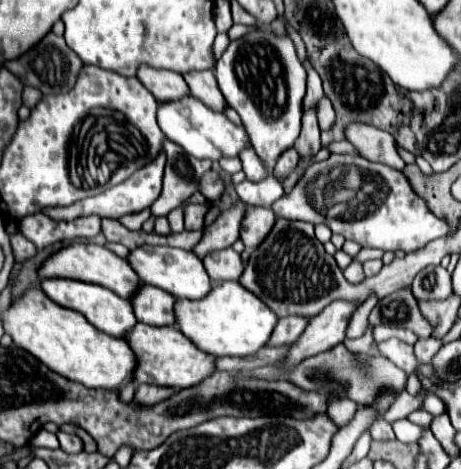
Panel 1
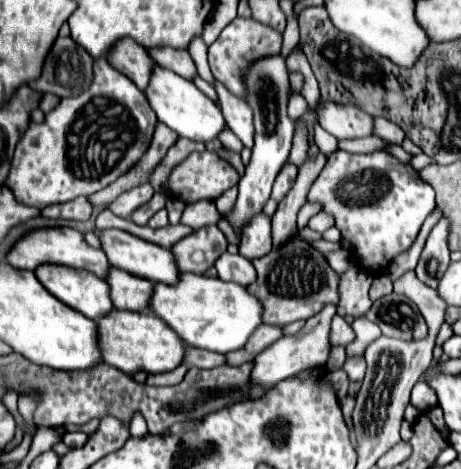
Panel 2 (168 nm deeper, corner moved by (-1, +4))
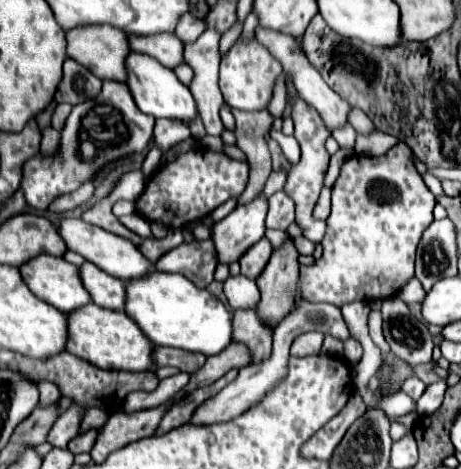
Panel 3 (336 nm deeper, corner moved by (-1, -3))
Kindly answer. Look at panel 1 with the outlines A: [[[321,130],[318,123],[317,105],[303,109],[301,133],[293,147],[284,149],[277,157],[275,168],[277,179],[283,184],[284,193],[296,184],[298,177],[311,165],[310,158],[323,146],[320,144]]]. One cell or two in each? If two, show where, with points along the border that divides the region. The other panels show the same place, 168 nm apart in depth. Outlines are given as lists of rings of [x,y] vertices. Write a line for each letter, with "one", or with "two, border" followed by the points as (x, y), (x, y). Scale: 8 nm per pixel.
A: two, border (292, 147), (299, 154), (299, 159), (294, 170), (281, 180)

